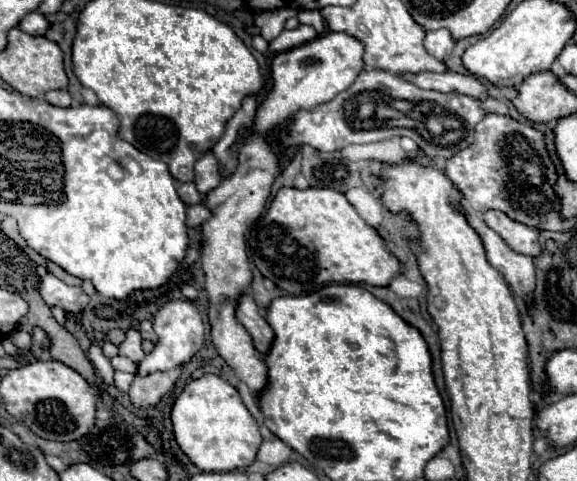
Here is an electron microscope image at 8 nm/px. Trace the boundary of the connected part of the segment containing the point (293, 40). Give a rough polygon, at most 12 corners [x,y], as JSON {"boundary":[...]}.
{"boundary":[[310,25],[284,29],[268,43],[266,55],[294,49],[316,39]]}

